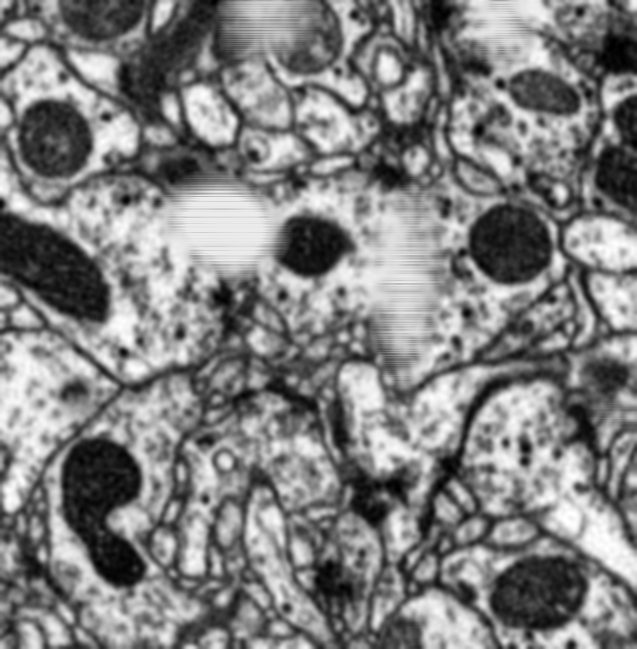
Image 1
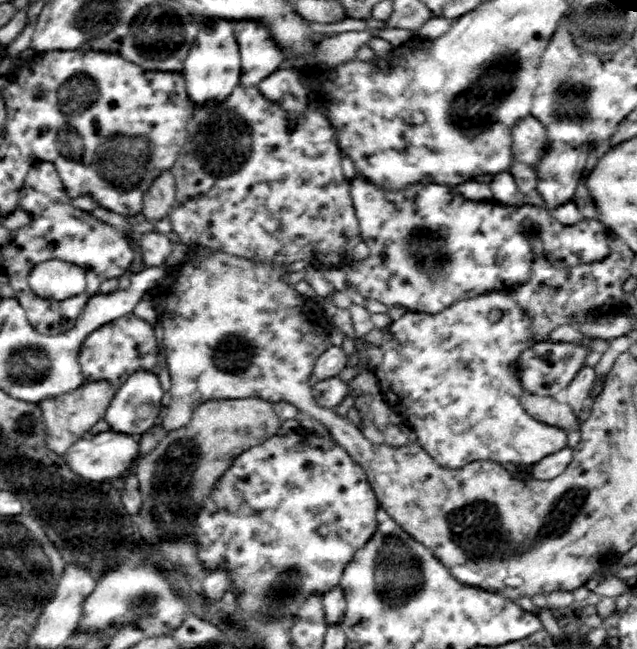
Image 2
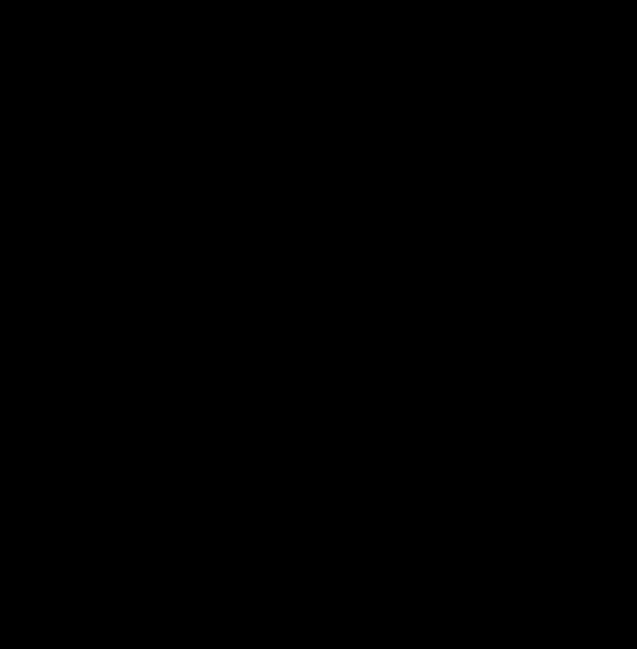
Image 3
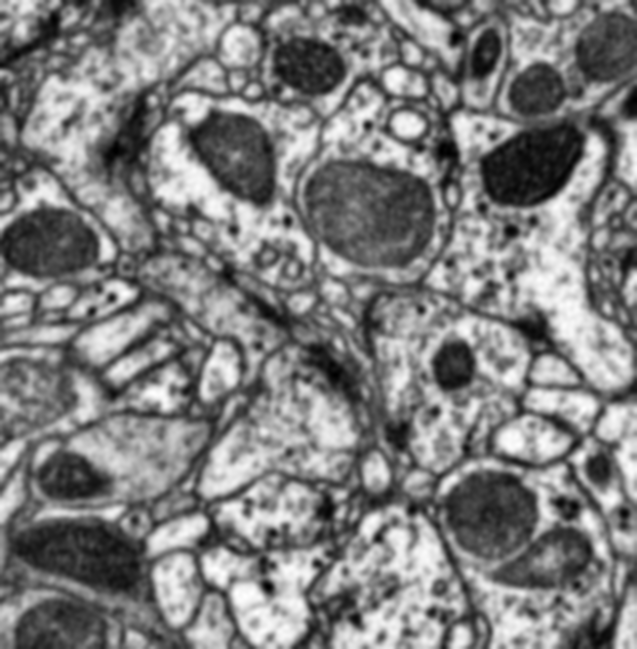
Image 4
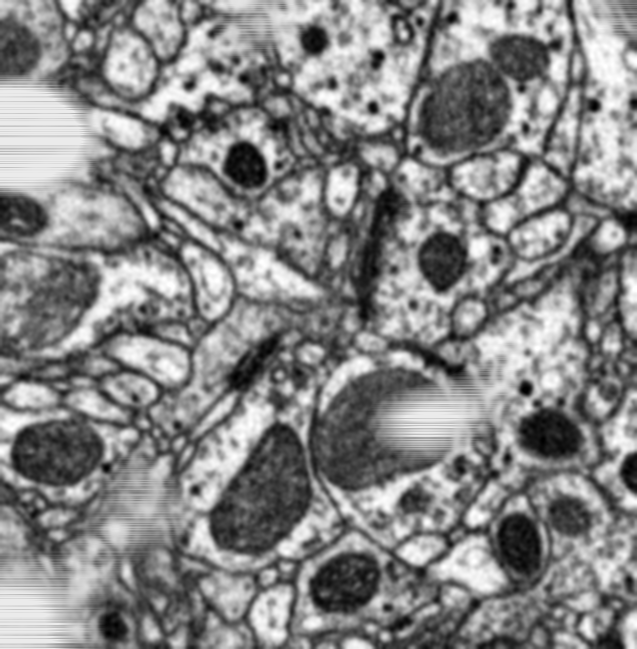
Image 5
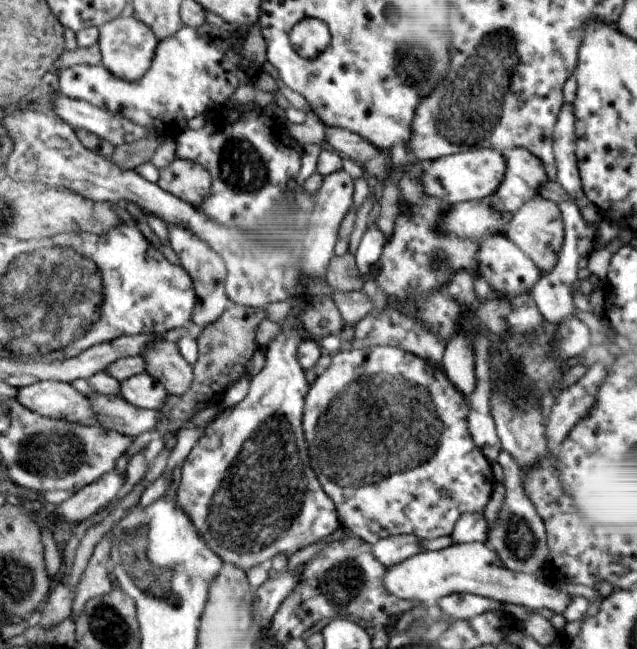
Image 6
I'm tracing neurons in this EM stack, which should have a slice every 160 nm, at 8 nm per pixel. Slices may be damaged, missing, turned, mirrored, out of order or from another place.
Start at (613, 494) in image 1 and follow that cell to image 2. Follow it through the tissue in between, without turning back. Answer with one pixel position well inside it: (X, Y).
(409, 12)

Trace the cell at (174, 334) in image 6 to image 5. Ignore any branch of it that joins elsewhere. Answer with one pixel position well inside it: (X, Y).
(168, 363)

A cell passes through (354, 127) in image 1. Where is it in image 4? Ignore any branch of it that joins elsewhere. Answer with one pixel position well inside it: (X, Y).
(277, 511)

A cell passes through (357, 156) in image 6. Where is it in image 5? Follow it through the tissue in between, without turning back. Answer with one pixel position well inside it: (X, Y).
(386, 156)

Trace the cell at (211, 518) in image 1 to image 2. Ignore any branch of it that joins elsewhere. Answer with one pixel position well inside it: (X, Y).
(453, 375)

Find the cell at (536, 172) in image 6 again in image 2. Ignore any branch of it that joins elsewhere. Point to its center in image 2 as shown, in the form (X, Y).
(261, 54)

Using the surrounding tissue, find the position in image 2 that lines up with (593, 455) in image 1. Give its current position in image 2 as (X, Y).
(430, 42)

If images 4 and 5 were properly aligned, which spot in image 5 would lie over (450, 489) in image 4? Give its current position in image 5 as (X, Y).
(421, 140)

